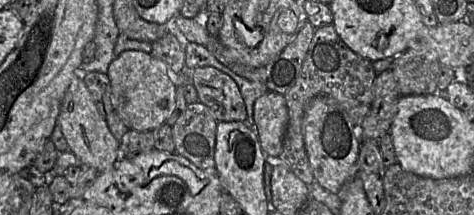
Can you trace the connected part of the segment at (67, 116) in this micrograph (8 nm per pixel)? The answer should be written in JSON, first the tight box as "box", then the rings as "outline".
{"box":[57,74,121,173],"outline":[[[82,74],[72,79],[61,102],[57,123],[61,126],[69,150],[80,160],[81,166],[93,167],[99,173],[106,172],[121,155],[120,143],[110,131],[106,118],[99,112]]]}

